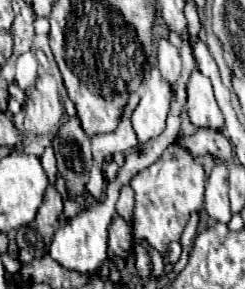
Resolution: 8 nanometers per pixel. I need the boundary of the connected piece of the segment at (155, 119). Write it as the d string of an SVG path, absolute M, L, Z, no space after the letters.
M151 68L141 88L141 102L131 116L133 130L141 144L157 138L165 130L169 104L171 104L169 84L163 80L157 68Z

